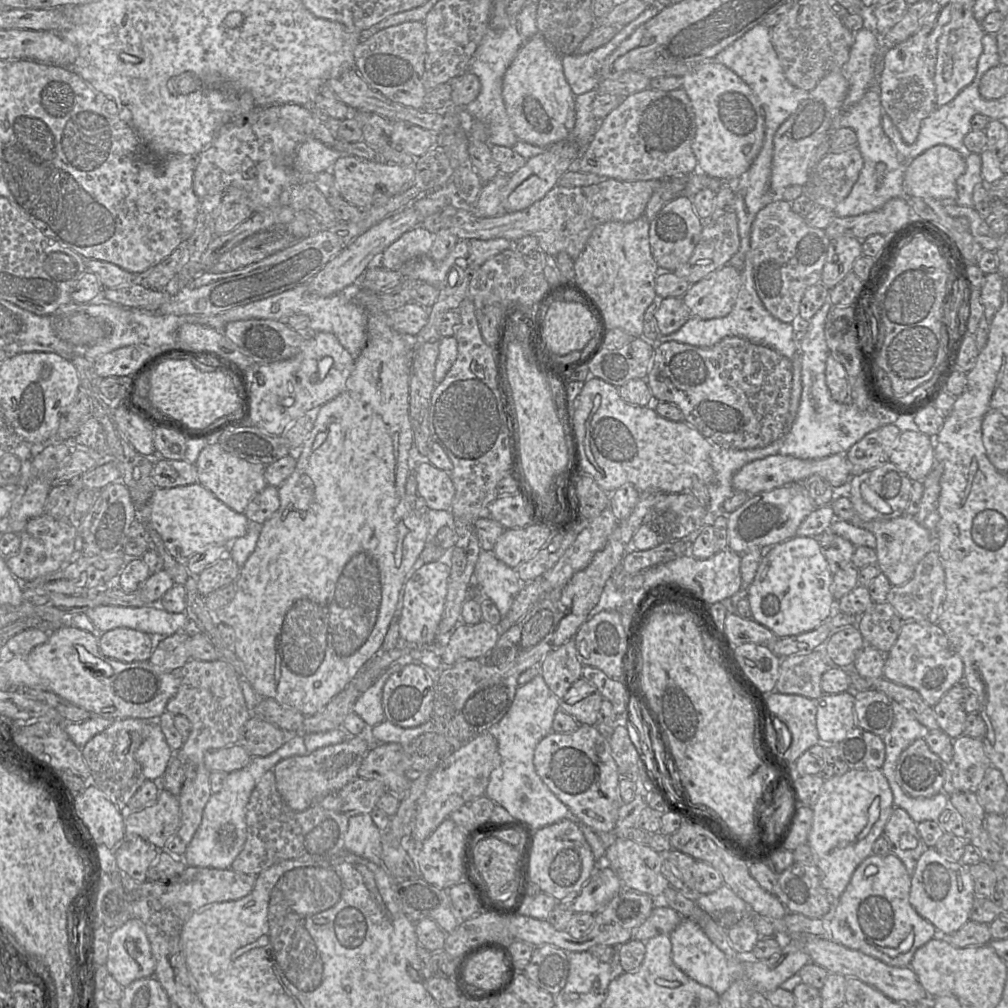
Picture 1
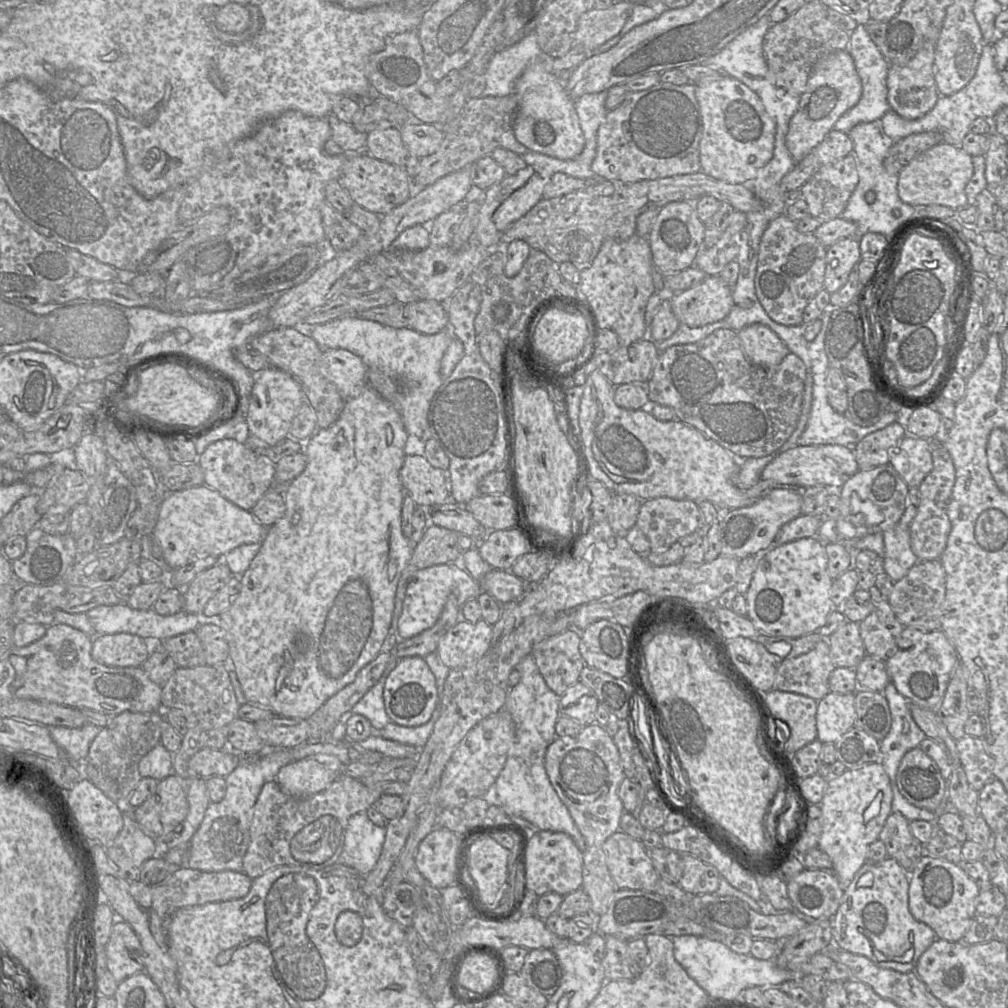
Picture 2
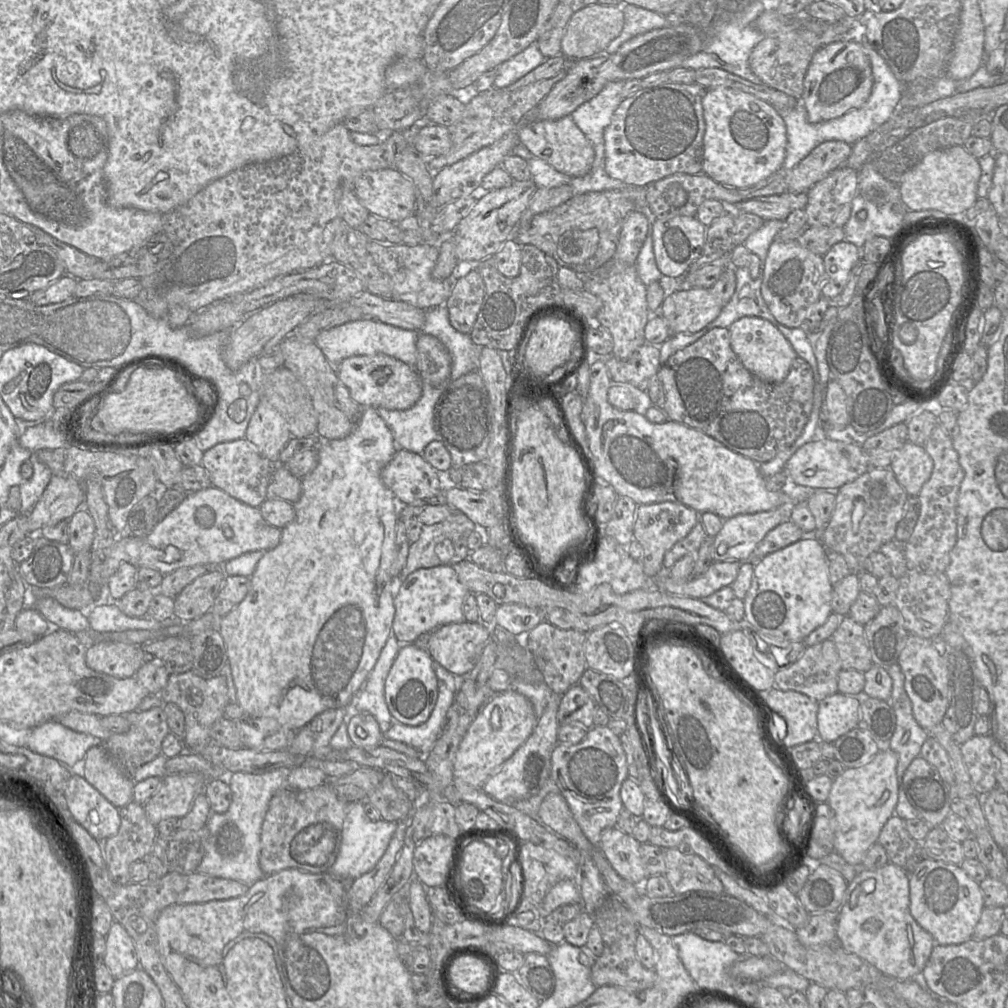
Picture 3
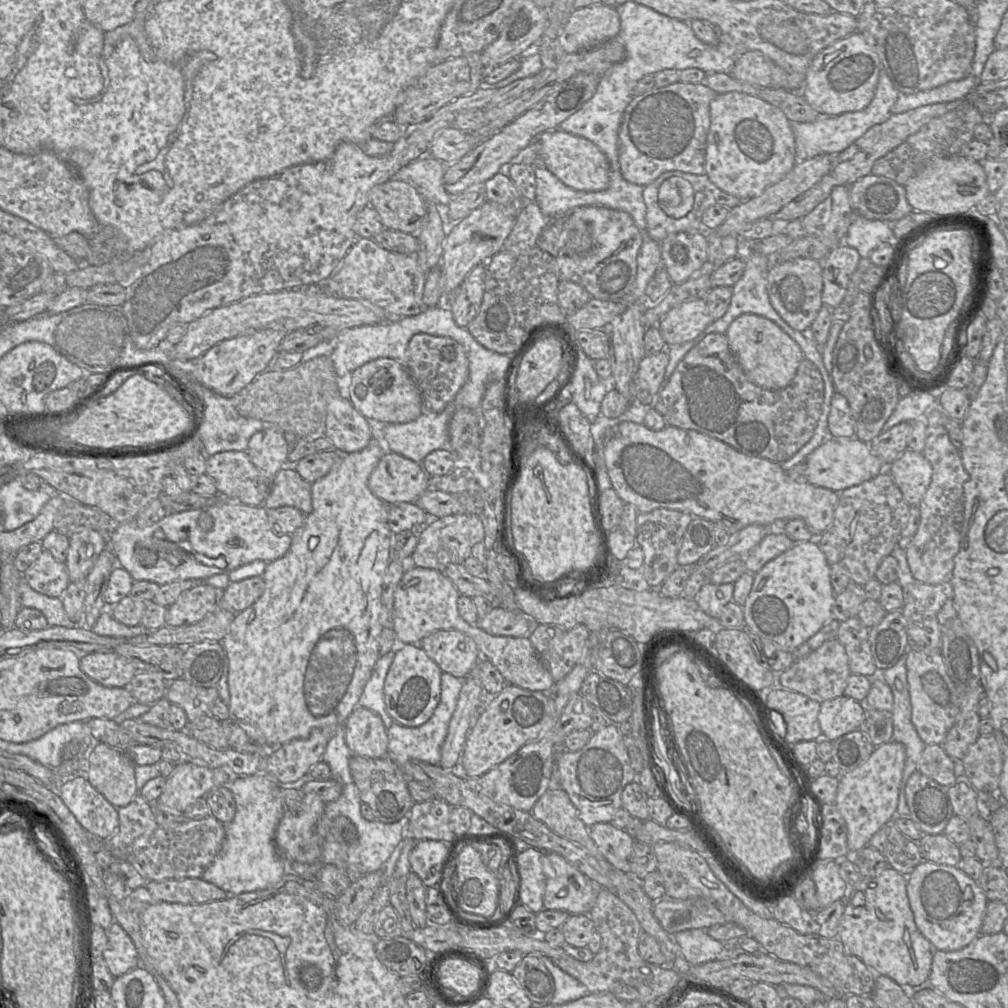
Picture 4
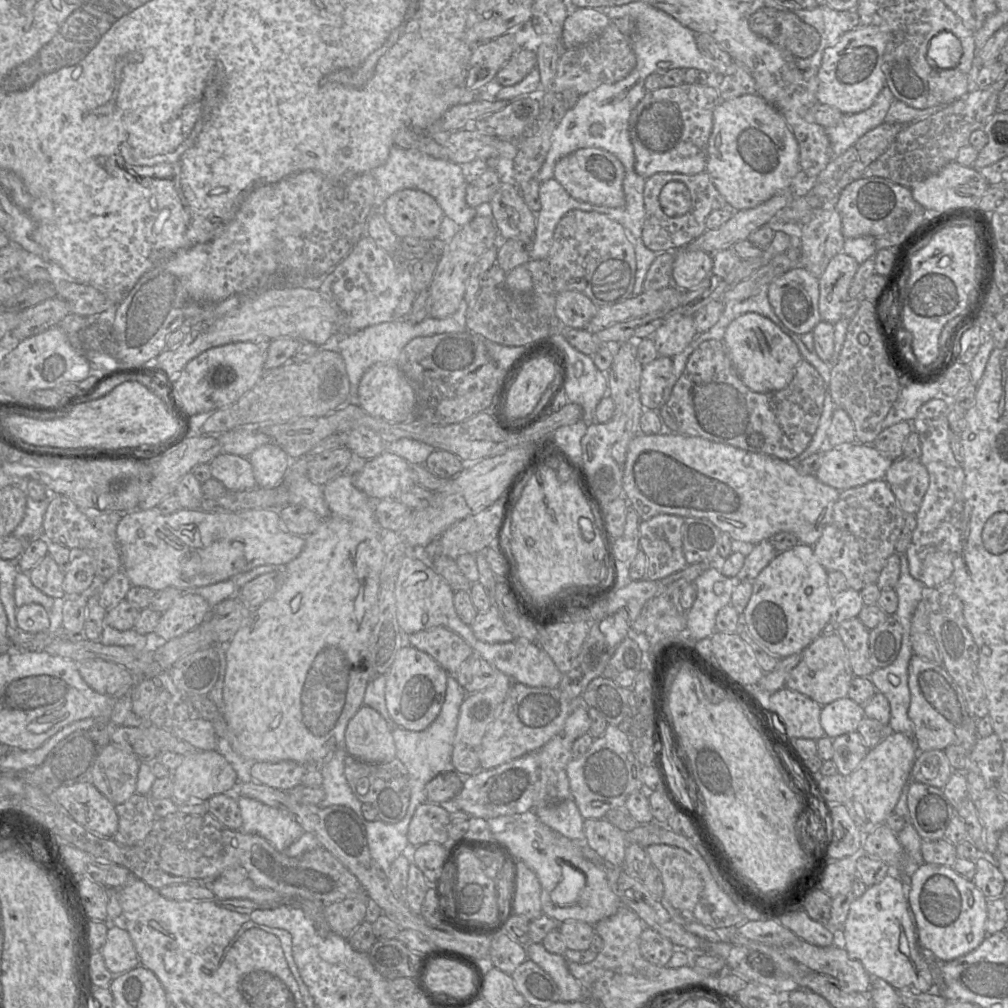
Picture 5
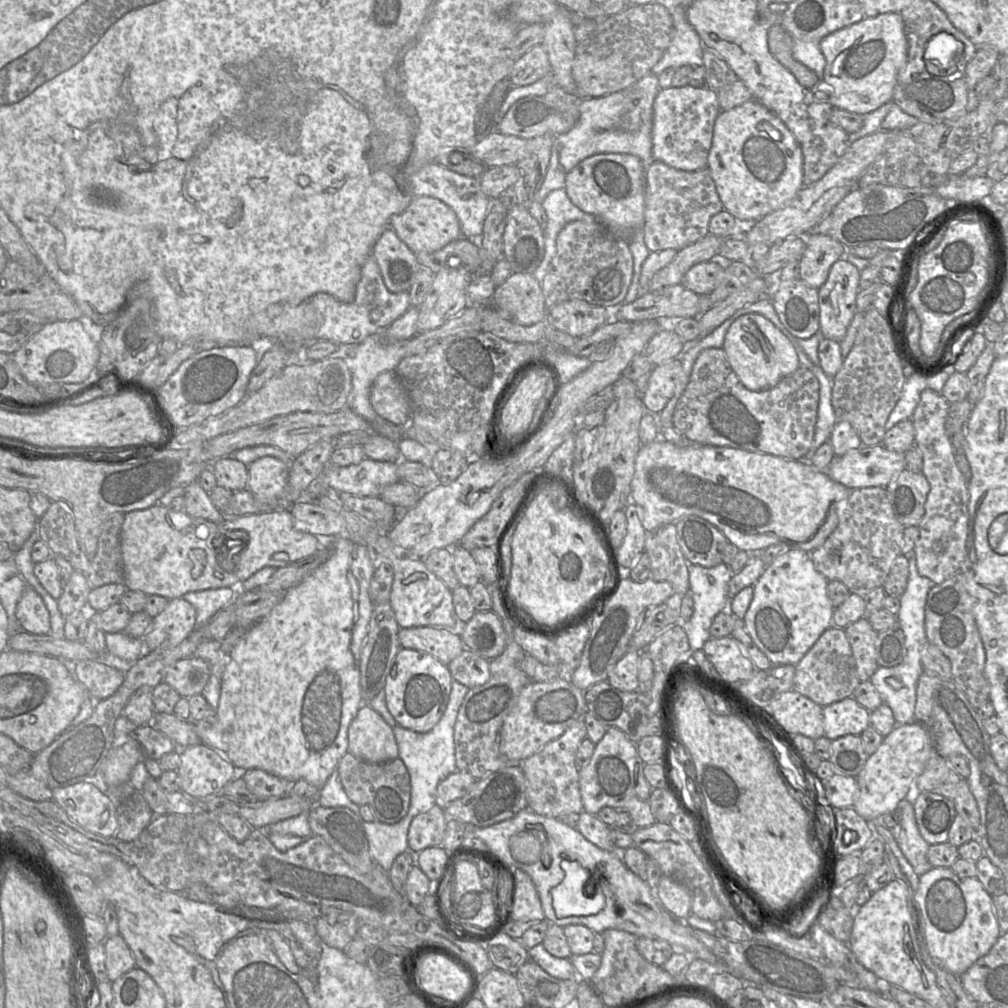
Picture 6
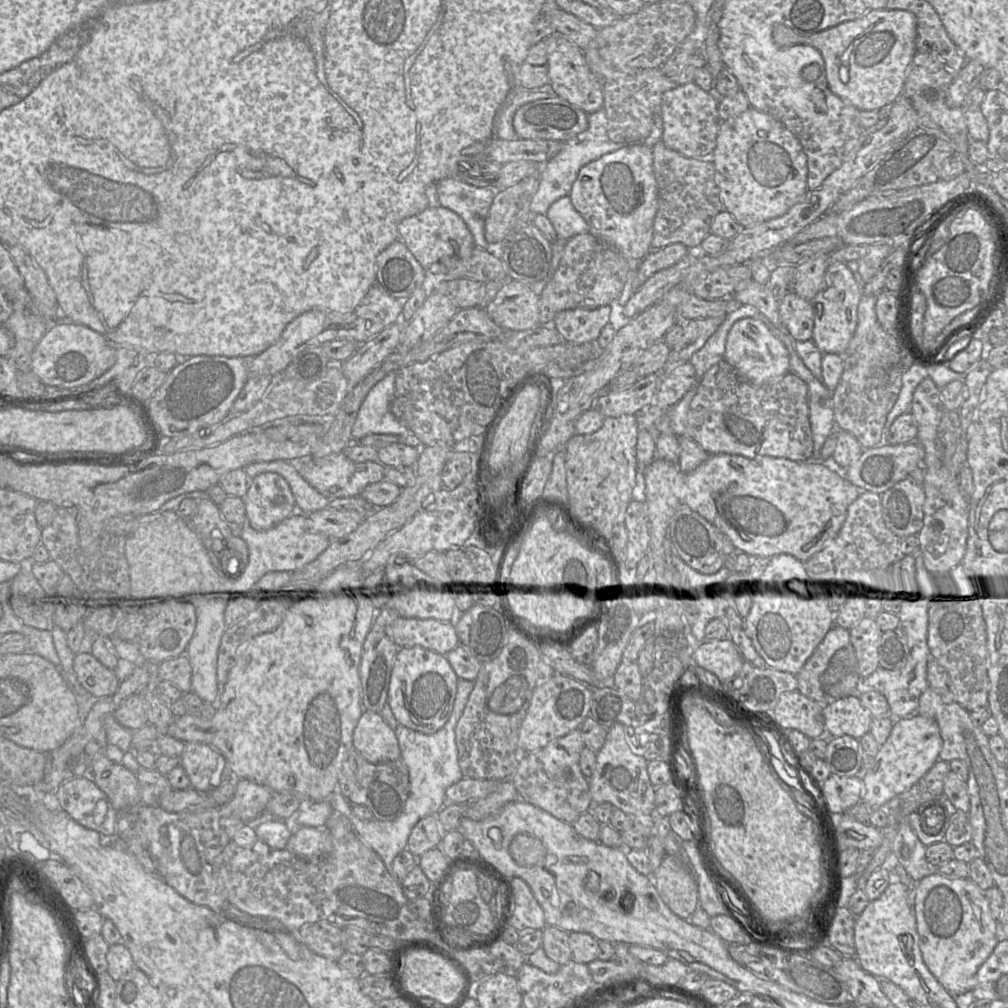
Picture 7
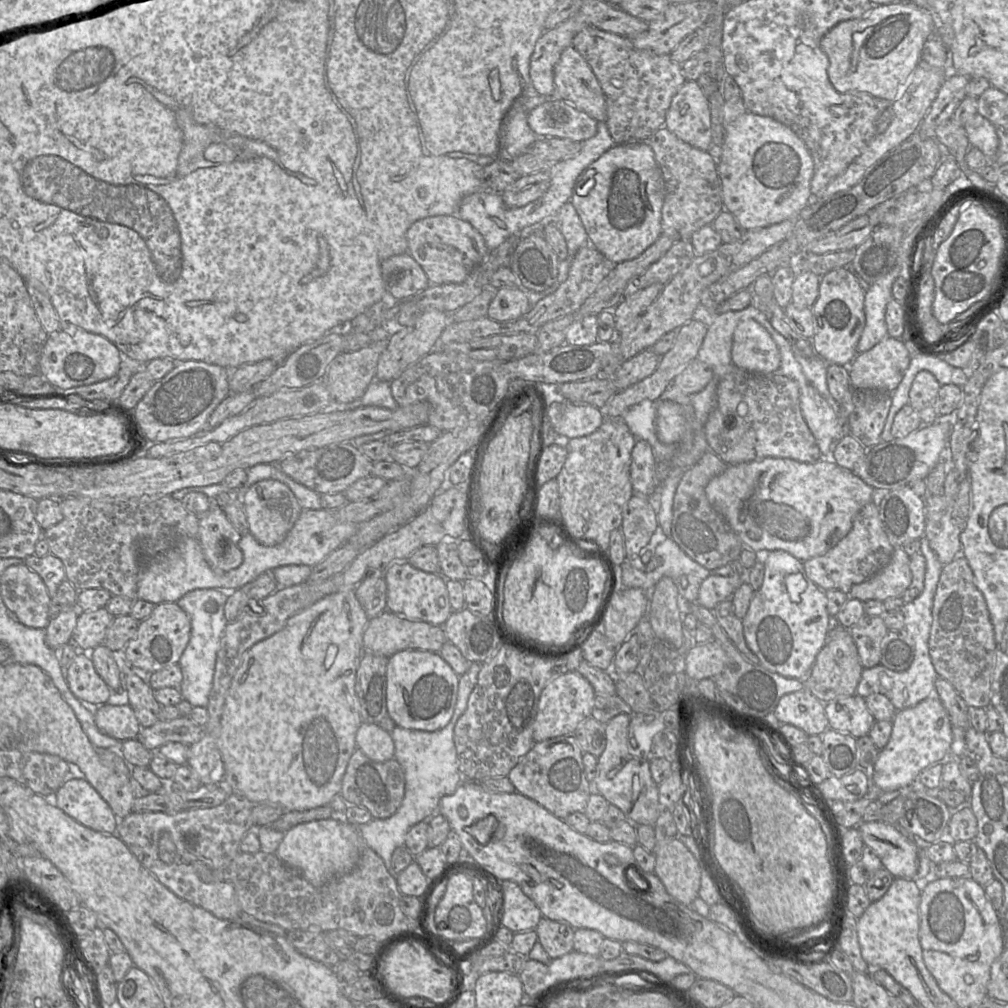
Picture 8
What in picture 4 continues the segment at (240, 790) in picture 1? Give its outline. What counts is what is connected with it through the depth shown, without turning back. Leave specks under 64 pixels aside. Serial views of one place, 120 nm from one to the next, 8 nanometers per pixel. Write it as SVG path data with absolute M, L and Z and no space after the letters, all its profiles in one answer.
M264 773L239 775L233 781L229 780L229 789L236 803L235 816L224 824L225 837L220 851L202 874L202 880L228 895L238 895L268 889L289 873L290 862L283 858L275 845L275 832L285 813L281 786Z

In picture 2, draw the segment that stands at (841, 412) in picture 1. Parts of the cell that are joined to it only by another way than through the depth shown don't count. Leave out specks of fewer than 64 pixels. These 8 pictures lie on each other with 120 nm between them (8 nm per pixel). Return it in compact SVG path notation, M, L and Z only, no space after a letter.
M831 304L826 306L820 316L822 322L821 330L816 338L808 343L808 353L811 359L811 368L813 375L813 391L812 391L812 404L809 414L808 422L805 430L799 437L798 446L810 445L842 445L852 450L856 447L866 435L875 432L877 426L883 417L874 425L868 427L861 427L854 424L846 415L837 413L829 404L826 391L826 377L829 370L829 362L825 352L825 336L829 323L829 318L833 310L838 307L833 307Z

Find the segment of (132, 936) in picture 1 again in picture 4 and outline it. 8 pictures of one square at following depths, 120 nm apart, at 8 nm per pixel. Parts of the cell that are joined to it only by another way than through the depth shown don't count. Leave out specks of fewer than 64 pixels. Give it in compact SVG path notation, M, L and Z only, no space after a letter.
M113 922L106 930L107 943L102 953L109 973L118 978L139 965L139 956L130 937Z

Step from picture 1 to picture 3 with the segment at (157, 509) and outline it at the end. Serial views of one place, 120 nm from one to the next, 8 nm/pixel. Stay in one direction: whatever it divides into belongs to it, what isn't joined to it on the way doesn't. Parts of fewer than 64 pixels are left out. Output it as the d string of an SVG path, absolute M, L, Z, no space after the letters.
M214 486L187 493L185 499L142 538L136 566L147 567L167 575L179 568L195 565L221 565L246 552L271 550L281 538L281 529L268 524L259 507L252 507Z

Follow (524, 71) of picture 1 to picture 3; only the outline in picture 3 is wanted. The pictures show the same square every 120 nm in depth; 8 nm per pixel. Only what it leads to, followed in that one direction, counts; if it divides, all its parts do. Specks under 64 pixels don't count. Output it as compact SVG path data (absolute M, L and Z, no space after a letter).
M571 115L557 120L541 120L527 124L519 130L519 142L524 144L534 157L543 159L556 170L572 177L587 174L593 164L593 145L576 125Z

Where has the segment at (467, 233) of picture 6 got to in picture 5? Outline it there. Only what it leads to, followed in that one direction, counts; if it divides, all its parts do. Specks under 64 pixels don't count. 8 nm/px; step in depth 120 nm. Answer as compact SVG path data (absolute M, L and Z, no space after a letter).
M393 146L387 161L369 173L373 175L376 183L374 211L381 211L392 194L404 189L420 190L433 197L441 207L445 219L450 219L459 228L471 222L482 211L470 207L466 202L466 189L470 178L466 168L449 160Z

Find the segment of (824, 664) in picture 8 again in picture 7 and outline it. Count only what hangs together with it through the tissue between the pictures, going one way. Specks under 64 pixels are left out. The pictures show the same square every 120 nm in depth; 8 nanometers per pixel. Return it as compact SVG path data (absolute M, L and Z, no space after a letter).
M850 644L833 655L827 669L820 676L820 683L830 698L840 699L857 694L862 679L858 674L855 650Z

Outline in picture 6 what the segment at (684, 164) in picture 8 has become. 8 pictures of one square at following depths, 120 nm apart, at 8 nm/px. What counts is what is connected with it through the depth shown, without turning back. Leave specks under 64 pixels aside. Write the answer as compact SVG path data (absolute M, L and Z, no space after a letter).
M654 160L645 175L644 243L650 252L679 251L709 234L711 217L723 209L707 167L684 171Z

